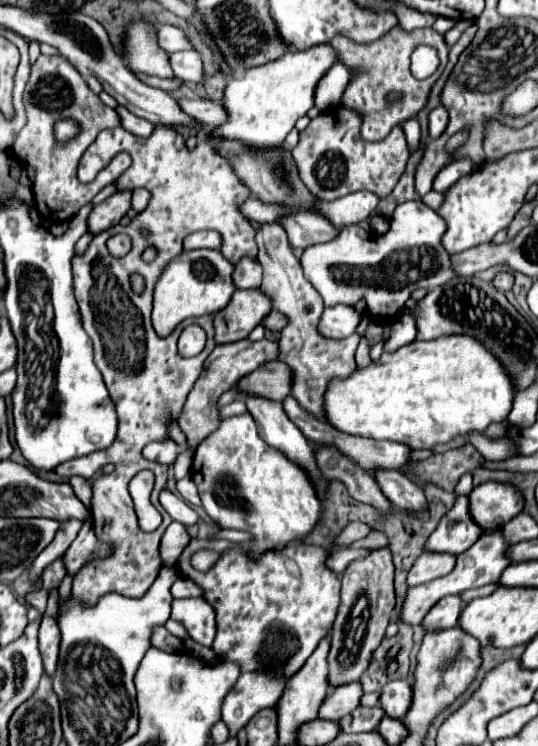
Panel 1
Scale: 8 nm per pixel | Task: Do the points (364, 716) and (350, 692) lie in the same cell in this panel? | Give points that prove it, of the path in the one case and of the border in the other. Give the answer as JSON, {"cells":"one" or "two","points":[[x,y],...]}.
{"cells":"two","points":[[338,722],[339,719],[342,719],[342,716],[349,715],[349,713],[353,711],[354,708],[360,706]]}

